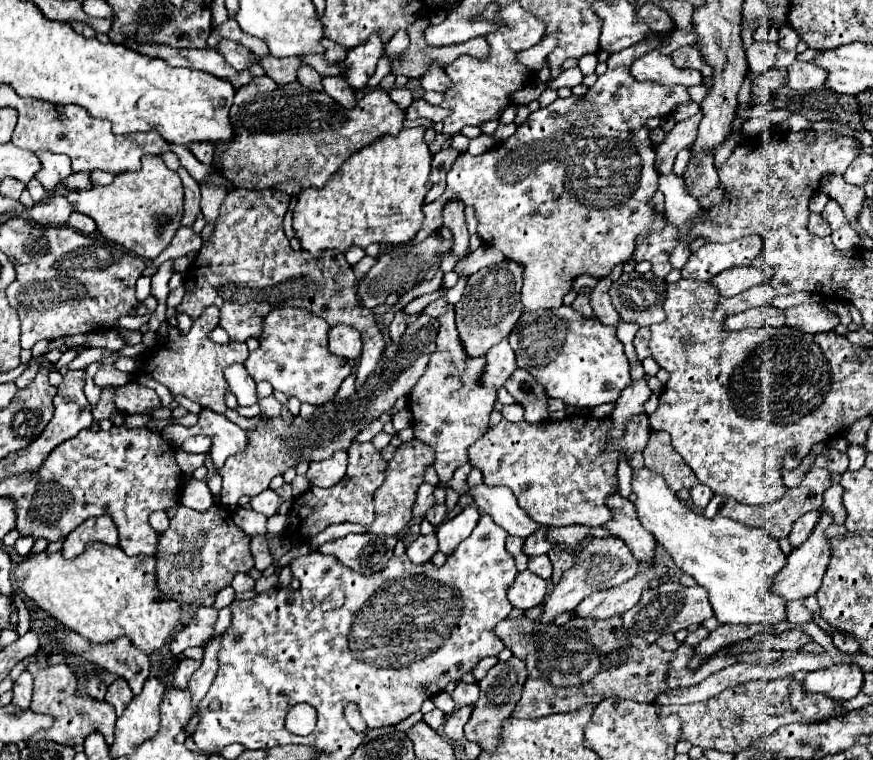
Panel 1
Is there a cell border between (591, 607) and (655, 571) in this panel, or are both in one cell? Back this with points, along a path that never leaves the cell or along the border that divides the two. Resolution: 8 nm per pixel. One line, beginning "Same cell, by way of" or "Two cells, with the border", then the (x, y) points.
Same cell, by way of (597, 600)

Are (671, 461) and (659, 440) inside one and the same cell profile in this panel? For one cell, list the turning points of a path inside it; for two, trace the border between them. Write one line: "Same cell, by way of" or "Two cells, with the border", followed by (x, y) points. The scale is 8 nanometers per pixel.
Same cell, by way of (662, 451)

